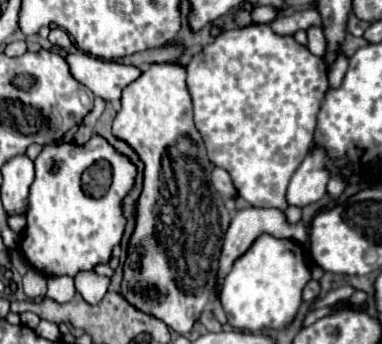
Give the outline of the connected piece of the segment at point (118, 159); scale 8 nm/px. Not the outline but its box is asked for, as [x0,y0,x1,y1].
[19,136,137,276]

